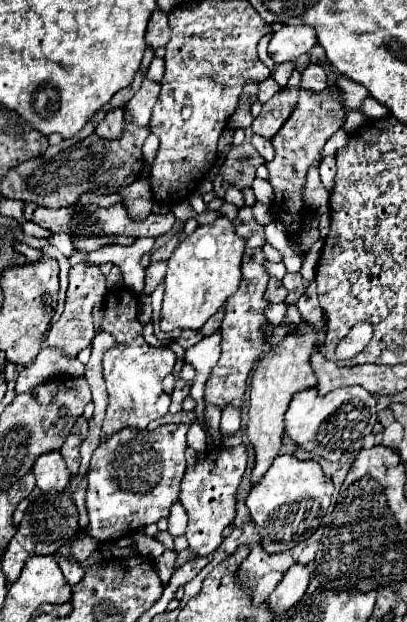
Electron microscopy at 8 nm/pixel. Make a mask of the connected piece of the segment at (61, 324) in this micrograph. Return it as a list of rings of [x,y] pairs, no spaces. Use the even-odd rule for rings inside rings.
[[[77,264],[69,270],[69,288],[67,288],[67,300],[65,300],[65,310],[61,314],[61,318],[51,326],[45,344],[47,346],[57,346],[59,350],[63,350],[67,356],[77,358],[79,350],[87,348],[95,336],[95,328],[93,328],[93,316],[91,310],[95,306],[97,300],[101,300],[107,292],[107,284],[105,284],[105,276],[99,272],[97,266],[91,264]]]

